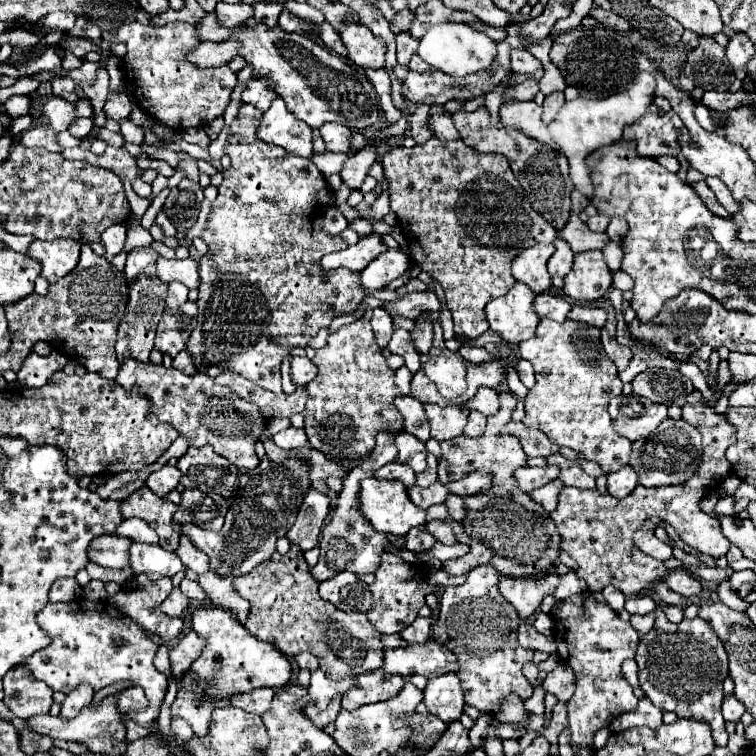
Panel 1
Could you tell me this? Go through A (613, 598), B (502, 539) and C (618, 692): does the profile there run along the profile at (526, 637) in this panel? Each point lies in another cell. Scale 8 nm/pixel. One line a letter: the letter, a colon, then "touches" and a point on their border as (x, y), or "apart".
A: apart
B: apart
C: touches (555, 643)

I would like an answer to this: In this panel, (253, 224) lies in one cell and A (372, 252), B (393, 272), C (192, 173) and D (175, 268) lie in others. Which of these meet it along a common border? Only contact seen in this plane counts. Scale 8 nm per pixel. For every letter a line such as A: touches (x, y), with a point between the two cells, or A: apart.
A: touches (336, 268)
B: touches (359, 280)
C: apart
D: touches (198, 275)

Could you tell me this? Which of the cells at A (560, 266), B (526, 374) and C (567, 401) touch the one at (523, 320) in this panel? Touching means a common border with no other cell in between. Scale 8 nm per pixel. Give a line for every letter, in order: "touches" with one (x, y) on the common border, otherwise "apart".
A: apart
B: apart
C: touches (533, 335)

